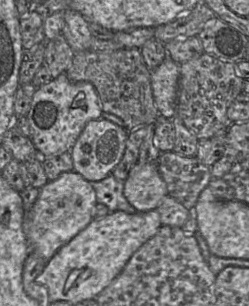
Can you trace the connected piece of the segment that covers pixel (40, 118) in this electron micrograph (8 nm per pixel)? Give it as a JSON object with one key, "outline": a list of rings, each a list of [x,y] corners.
{"outline":[[[66,73],[36,89],[26,116],[30,125],[30,139],[42,158],[70,152],[76,140],[91,121],[102,118],[103,111],[94,86],[89,82],[72,82]]]}

